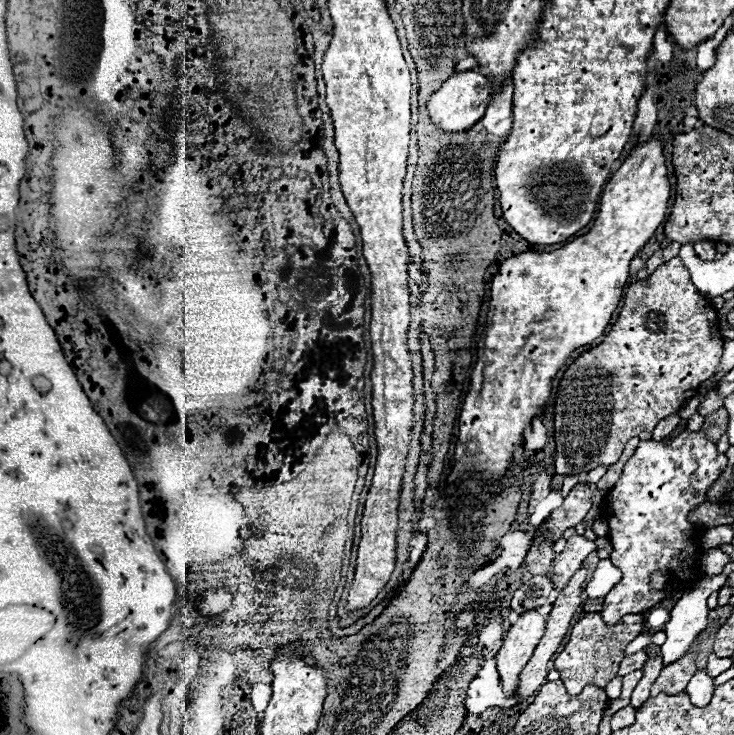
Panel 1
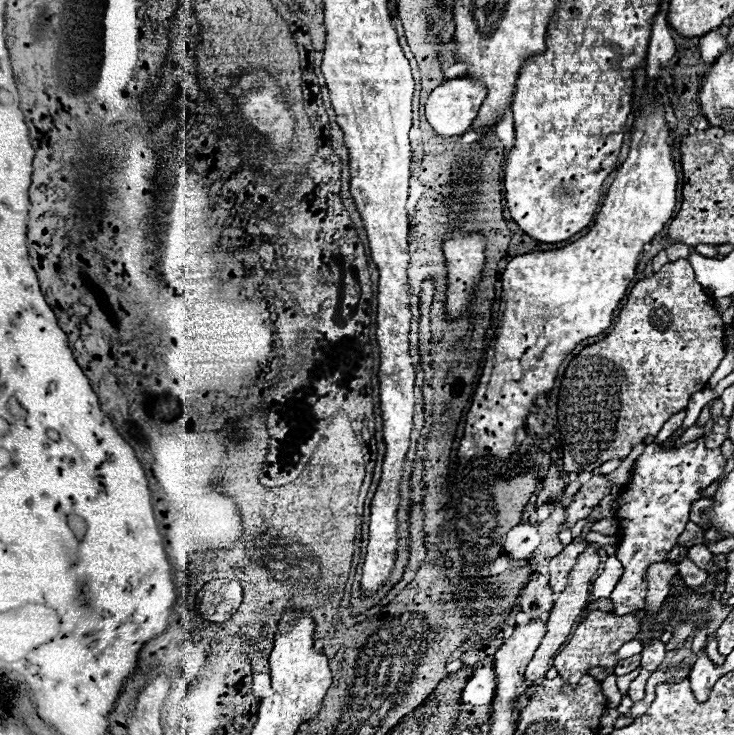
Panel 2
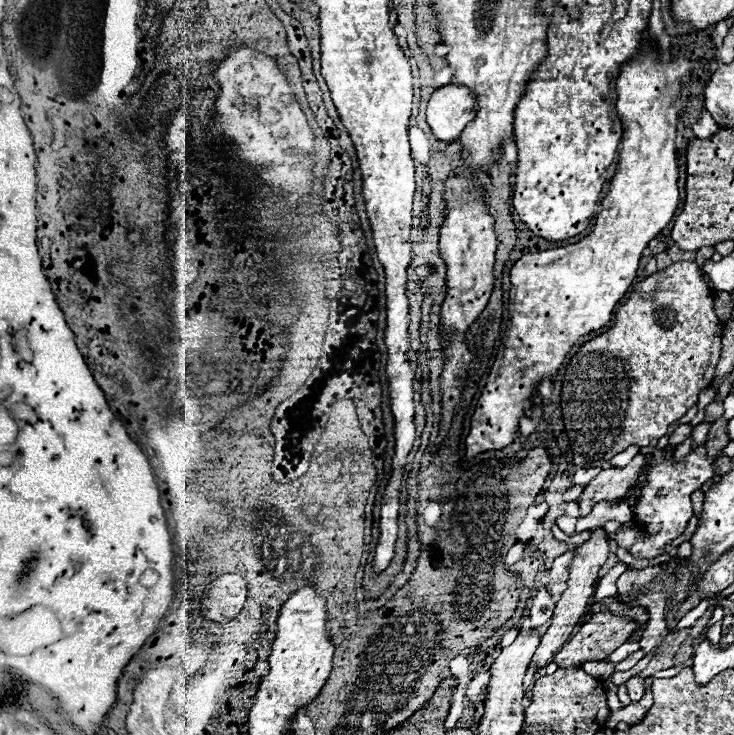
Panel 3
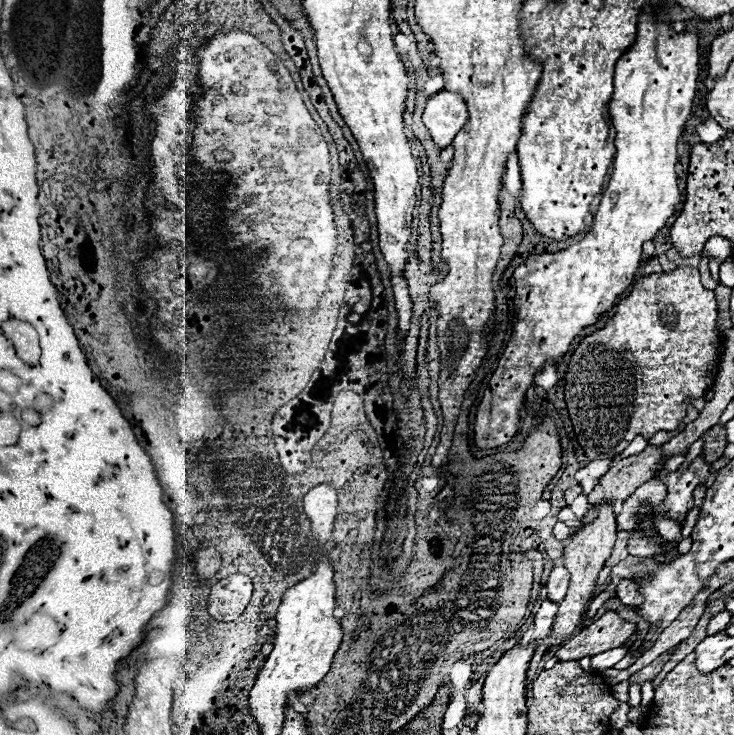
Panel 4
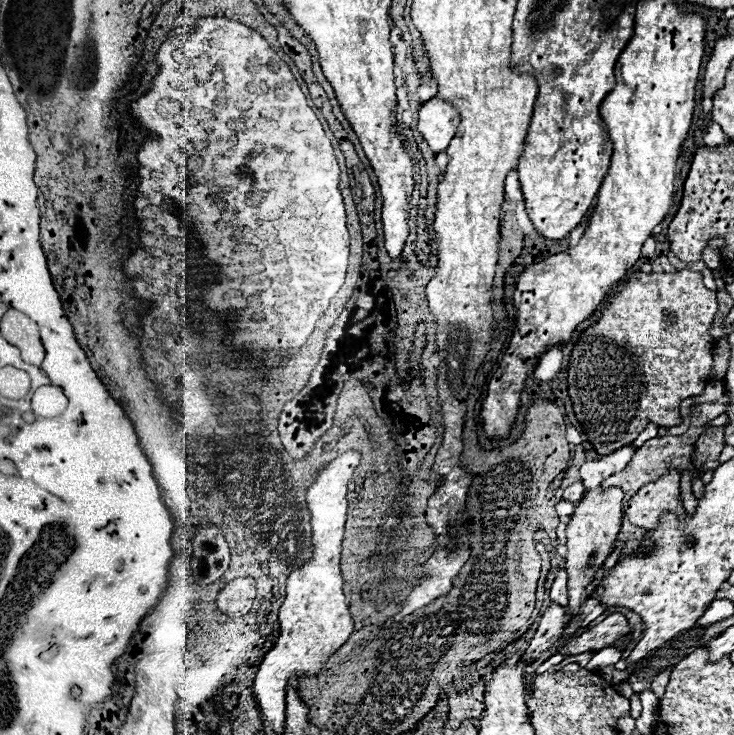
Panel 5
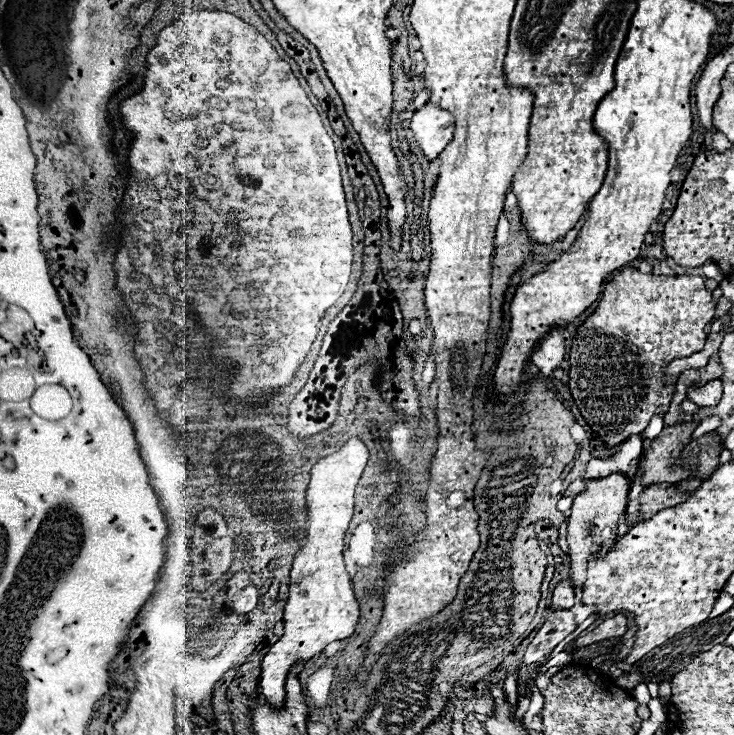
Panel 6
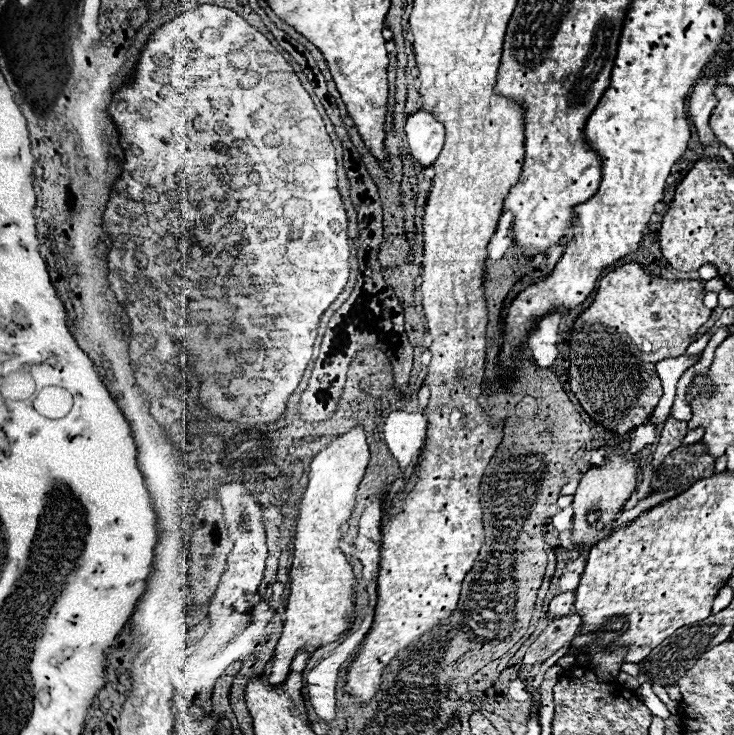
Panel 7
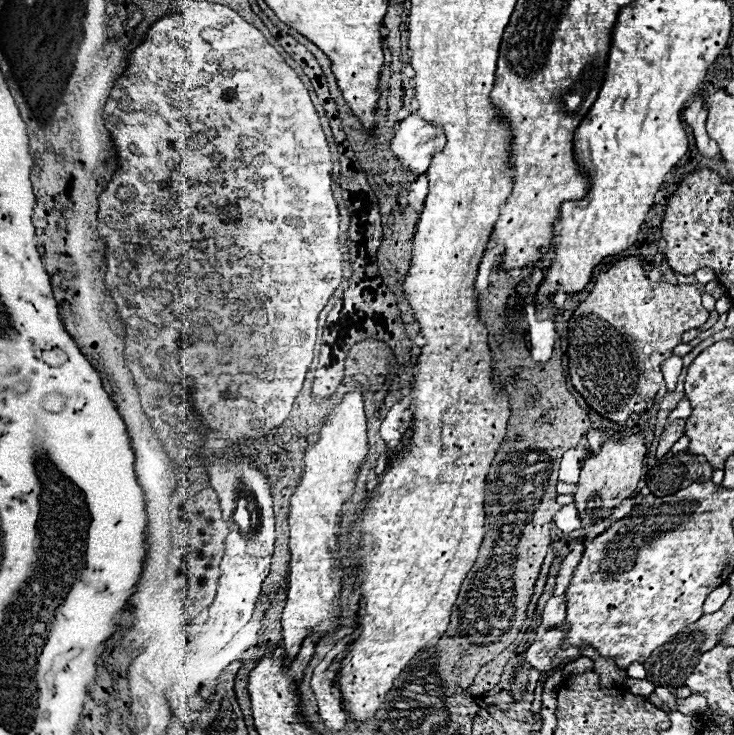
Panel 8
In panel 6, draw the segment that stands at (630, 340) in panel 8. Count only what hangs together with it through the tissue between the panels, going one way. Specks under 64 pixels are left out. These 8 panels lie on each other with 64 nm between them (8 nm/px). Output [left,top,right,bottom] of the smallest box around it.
[570,266,714,446]

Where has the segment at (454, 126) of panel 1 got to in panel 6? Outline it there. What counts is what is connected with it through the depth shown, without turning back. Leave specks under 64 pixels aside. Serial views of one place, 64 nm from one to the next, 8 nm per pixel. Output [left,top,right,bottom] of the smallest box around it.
[410,104,454,162]

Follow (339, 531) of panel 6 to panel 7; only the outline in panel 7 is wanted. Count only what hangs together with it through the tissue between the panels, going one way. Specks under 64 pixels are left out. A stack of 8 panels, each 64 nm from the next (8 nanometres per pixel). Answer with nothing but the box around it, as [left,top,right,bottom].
[268,424,370,684]

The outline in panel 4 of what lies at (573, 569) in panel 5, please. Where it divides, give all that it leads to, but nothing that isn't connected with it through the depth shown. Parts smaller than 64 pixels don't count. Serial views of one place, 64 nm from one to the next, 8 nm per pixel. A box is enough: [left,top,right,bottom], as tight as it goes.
[548,500,618,650]

